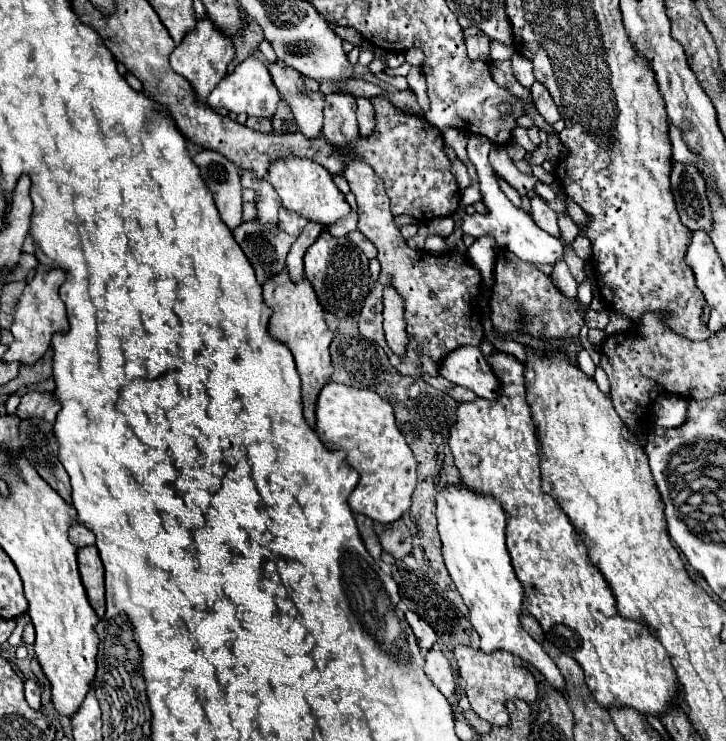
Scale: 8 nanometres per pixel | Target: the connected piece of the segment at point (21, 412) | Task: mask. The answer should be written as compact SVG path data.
M26 393L16 409L16 415L20 419L28 419L28 417L40 417L48 423L54 423L58 413L58 401L54 401L52 393Z

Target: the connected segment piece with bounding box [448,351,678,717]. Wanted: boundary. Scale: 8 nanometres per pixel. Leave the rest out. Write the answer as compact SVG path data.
M494 351L490 357L492 371L500 381L498 399L488 401L476 397L474 401L458 403L456 423L450 427L450 451L460 469L462 481L474 491L488 493L498 499L506 511L506 545L512 557L512 567L524 587L524 609L530 611L544 629L544 635L554 643L562 653L574 657L586 677L586 685L602 707L610 705L628 705L638 709L642 715L662 717L672 701L678 695L678 681L666 649L652 635L652 631L640 623L626 619L616 609L616 599L606 585L600 569L588 559L588 549L582 537L576 533L568 515L560 509L556 499L546 495L540 485L540 447L536 437L536 427L532 423L530 407L526 403L524 387L524 365L510 353Z

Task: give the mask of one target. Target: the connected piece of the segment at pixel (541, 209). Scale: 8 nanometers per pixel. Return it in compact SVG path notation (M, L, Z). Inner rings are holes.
M542 197L532 199L532 219L542 231L546 231L554 237L560 237L560 229L558 229L558 223L556 223L556 213L544 203Z

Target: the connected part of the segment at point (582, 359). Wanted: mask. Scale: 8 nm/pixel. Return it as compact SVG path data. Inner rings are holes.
M588 351L578 353L578 367L580 367L580 369L582 369L590 379L594 379L594 371L596 371L596 367L594 367L594 361L590 359Z

